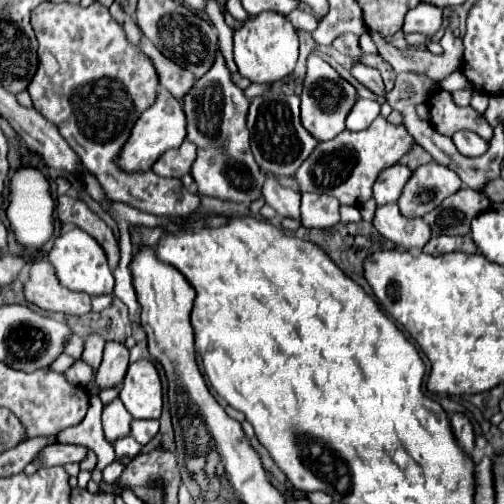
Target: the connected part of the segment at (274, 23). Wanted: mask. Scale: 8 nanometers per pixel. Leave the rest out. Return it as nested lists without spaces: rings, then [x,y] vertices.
[[[262,12],[234,32],[234,62],[238,72],[256,84],[274,84],[292,74],[298,60],[296,28],[276,12]]]

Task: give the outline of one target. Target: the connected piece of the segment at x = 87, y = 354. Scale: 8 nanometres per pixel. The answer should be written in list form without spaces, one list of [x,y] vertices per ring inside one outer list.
[[[90,334],[86,340],[84,340],[84,352],[82,352],[82,360],[86,364],[90,364],[94,370],[100,366],[100,360],[102,360],[102,350],[104,350],[104,338],[98,336],[98,334]]]

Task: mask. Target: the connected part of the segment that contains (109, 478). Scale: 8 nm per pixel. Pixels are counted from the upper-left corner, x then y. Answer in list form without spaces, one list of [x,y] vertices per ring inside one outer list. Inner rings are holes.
[[[113,461],[106,468],[104,468],[104,470],[102,470],[103,480],[106,483],[110,484],[121,476],[125,465],[119,462],[121,461]]]

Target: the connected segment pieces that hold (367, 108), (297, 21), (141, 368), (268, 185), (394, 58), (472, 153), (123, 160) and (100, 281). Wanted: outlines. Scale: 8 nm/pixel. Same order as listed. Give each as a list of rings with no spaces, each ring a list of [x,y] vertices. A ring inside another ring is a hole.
[[[356,100],[352,106],[350,116],[346,118],[346,128],[348,130],[362,130],[368,128],[368,124],[380,114],[380,104],[376,100]]]
[[[294,10],[292,14],[286,15],[286,18],[292,20],[292,24],[294,24],[296,28],[302,28],[302,30],[306,30],[306,32],[314,30],[316,24],[318,24],[318,18],[312,16],[312,12],[300,12],[300,10]]]
[[[136,360],[128,366],[120,400],[134,418],[160,418],[162,384],[156,366],[150,360]]]
[[[266,176],[262,194],[268,206],[272,206],[280,216],[300,218],[300,192],[282,186],[274,176]]]
[[[449,28],[440,40],[444,50],[442,56],[434,56],[426,48],[398,50],[390,46],[382,36],[376,36],[376,32],[370,32],[370,36],[376,42],[380,56],[390,62],[394,72],[422,74],[432,82],[442,82],[446,76],[450,76],[454,70],[462,66],[462,40],[456,38]]]
[[[456,132],[452,136],[452,142],[456,150],[468,158],[476,158],[488,150],[488,142],[480,140],[480,136],[476,136],[474,132]]]
[[[170,92],[168,94],[160,94],[158,100],[142,112],[142,116],[138,118],[138,122],[134,124],[132,136],[128,138],[128,144],[124,144],[118,164],[126,170],[126,172],[136,172],[136,170],[150,170],[152,164],[170,148],[178,148],[184,142],[186,130],[186,116],[184,116],[184,108],[182,102],[176,100]]]
[[[74,228],[54,240],[48,260],[54,266],[56,278],[60,280],[60,284],[64,288],[70,288],[74,292],[86,292],[90,296],[112,294],[112,290],[114,290],[114,276],[108,266],[108,260],[104,256],[104,250],[100,248],[100,244],[96,244],[96,240],[92,240],[92,236],[88,236],[86,232],[78,232],[78,228]]]

